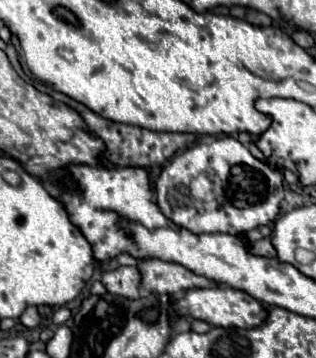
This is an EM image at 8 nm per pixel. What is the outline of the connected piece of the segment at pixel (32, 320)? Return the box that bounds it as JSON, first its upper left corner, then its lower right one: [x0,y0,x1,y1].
[20,307,40,329]

